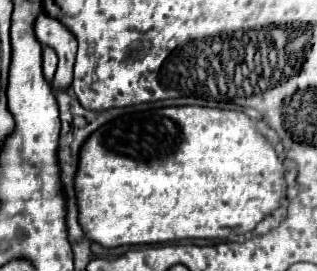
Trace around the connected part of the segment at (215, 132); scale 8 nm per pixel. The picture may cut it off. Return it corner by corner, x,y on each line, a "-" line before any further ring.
171,106
149,110
145,114
125,114
105,126
101,126
81,148
79,158
79,174
75,178
75,192
79,200
79,222
89,240
99,242
107,248
117,248
125,244
159,244
187,238
219,238
225,240
231,234
251,232
265,216
271,216
275,208
281,206
281,200
287,198
287,180
285,180
285,164
277,156
275,146
257,130
257,122
239,110
223,110
223,108
203,108
203,106

